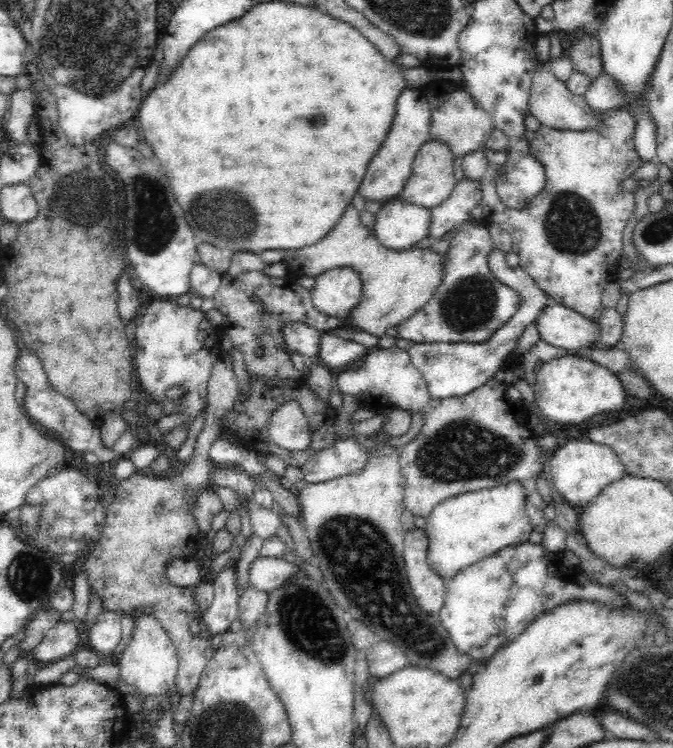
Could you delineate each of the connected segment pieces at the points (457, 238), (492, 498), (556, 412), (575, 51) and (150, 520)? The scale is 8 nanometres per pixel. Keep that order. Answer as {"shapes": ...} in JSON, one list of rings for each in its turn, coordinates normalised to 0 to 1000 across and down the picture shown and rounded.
{"shapes":[[[[691,295],[669,321],[660,350],[657,377],[642,398],[590,434],[588,452],[614,459],[719,459],[746,440],[767,420],[774,405],[771,393],[738,373],[725,356],[725,342],[736,332],[721,302]]],[[[765,642],[734,652],[692,656],[658,668],[633,691],[639,758],[660,774],[669,773],[750,730],[785,723],[792,709],[780,676],[780,651]]],[[[848,471],[811,484],[796,501],[795,536],[816,566],[862,567],[889,553],[918,551],[930,537],[932,525],[915,499]]],[[[868,45],[853,51],[847,57],[845,68],[844,78],[853,84],[853,94],[877,100],[880,107],[896,95],[892,55],[886,48]]],[[[331,469],[328,479],[324,479],[322,487],[318,489],[312,500],[309,511],[309,545],[305,555],[299,578],[294,580],[290,592],[290,600],[282,616],[275,619],[275,628],[262,638],[239,639],[236,636],[208,636],[208,634],[196,632],[192,639],[178,640],[172,654],[169,670],[158,676],[156,699],[152,705],[149,721],[143,722],[137,730],[137,741],[128,741],[128,751],[122,754],[132,767],[134,793],[140,790],[143,795],[149,795],[156,816],[172,818],[175,822],[208,822],[226,821],[235,825],[235,830],[241,838],[248,842],[251,852],[256,854],[262,865],[266,892],[260,906],[260,925],[264,930],[276,930],[288,925],[296,916],[300,898],[306,889],[312,885],[319,868],[315,865],[312,854],[288,849],[282,844],[282,832],[294,822],[291,806],[288,806],[287,785],[262,783],[256,781],[245,766],[247,755],[260,746],[290,746],[294,730],[297,730],[299,714],[290,693],[281,680],[285,662],[300,654],[315,652],[314,626],[311,603],[314,602],[318,588],[324,586],[324,580],[331,580],[330,567],[333,567],[333,556],[345,548],[351,535],[355,532],[355,519],[351,504],[346,497],[346,483],[342,471]]]]}

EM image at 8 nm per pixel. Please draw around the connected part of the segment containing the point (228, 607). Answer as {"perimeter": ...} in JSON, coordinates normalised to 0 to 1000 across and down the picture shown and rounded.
{"perimeter":[[[333,757],[333,762],[316,775],[318,802],[312,814],[297,821],[297,832],[306,834],[311,848],[333,848],[351,829],[355,818],[351,789],[349,757]]]}

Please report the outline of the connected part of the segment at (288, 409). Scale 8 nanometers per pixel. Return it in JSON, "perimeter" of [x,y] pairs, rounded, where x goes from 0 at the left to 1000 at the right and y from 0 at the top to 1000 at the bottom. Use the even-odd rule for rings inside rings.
{"perimeter":[[[440,535],[407,548],[395,564],[400,588],[429,602],[452,602],[461,596],[459,564]]]}

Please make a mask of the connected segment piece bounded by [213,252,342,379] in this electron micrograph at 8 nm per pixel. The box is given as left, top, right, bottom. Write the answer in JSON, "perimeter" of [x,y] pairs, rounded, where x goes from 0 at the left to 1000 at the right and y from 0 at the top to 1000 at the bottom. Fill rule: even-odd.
{"perimeter":[[[348,337],[340,338],[340,341],[342,356],[339,356],[336,364],[330,364],[328,381],[316,398],[319,401],[319,412],[330,417],[333,422],[333,432],[328,436],[336,441],[336,447],[348,459],[348,464],[360,472],[366,496],[383,505],[444,505],[449,500],[437,493],[431,476],[426,473],[426,464],[416,439],[423,430],[449,430],[449,433],[483,445],[508,437],[508,429],[502,429],[502,425],[478,421],[462,402],[462,389],[449,384],[449,381],[440,378],[431,384],[425,381],[419,370],[409,372],[392,366],[394,352],[386,341],[376,337]],[[380,465],[391,465],[389,477],[380,477]]]}

